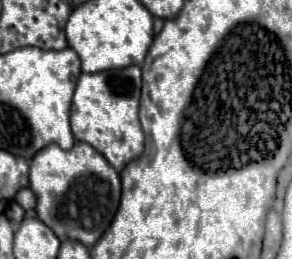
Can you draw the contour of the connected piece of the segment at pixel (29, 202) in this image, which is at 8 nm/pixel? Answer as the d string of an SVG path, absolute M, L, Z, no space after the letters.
M24 188L16 194L16 202L24 208L24 210L32 210L36 206L36 198L34 198L34 192L30 188Z

